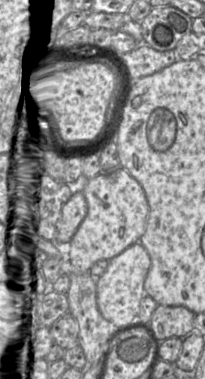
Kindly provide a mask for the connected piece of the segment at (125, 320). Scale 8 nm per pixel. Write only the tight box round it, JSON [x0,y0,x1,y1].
[96,242,150,326]

